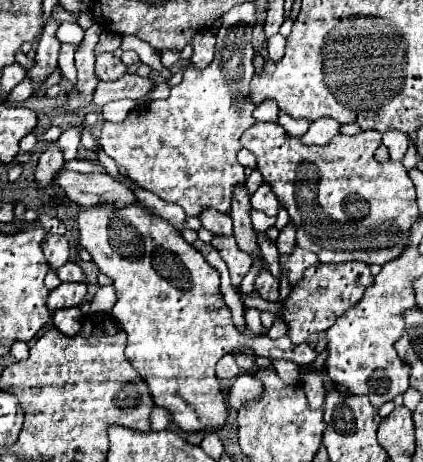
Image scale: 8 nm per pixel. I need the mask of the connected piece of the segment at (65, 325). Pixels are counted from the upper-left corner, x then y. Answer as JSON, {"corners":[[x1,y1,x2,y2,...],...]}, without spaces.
{"corners":[[73,307,73,309,65,309,65,311,55,311,53,313,53,323,55,327,67,335,67,337,73,337,79,333,81,325,83,325,83,313,79,307]]}

